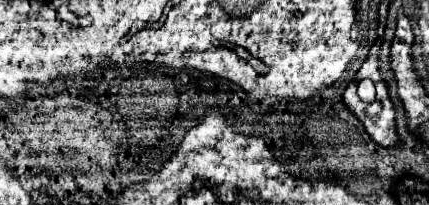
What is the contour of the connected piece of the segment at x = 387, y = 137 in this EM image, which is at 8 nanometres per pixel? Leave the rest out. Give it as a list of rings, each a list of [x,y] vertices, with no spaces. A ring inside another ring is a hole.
[[[349,83],[349,87],[343,93],[343,99],[345,99],[347,107],[365,125],[365,129],[373,141],[377,141],[383,147],[399,147],[401,137],[399,137],[397,125],[395,125],[395,109],[393,109],[393,103],[387,93],[385,93],[383,101],[365,103],[357,95],[357,85]]]

